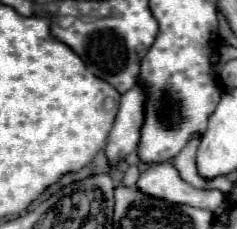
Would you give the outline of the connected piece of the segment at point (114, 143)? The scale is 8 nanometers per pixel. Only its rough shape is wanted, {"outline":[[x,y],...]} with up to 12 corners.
{"outline":[[144,89],[122,95],[106,155],[122,161],[144,123]]}

